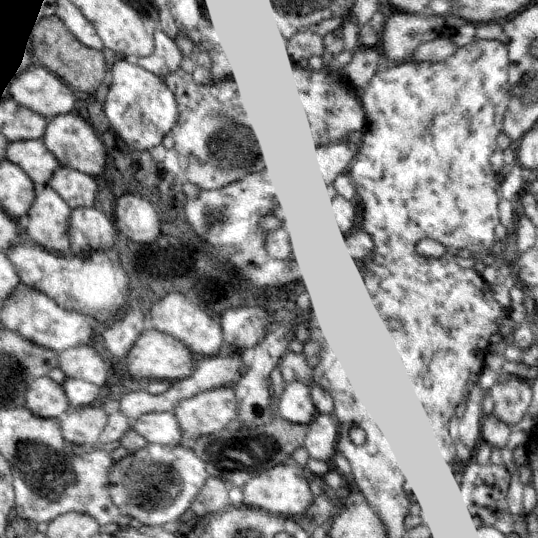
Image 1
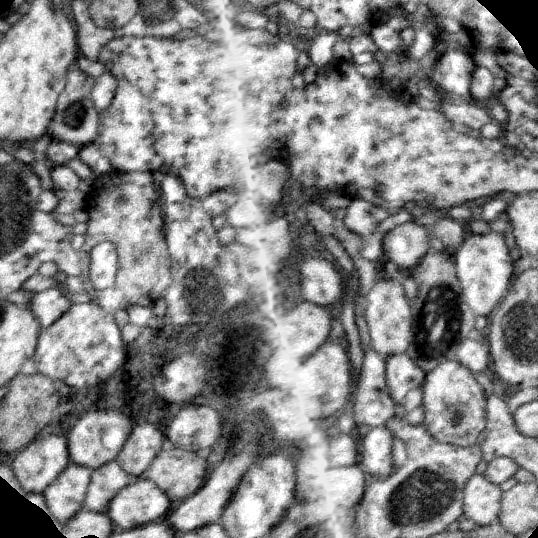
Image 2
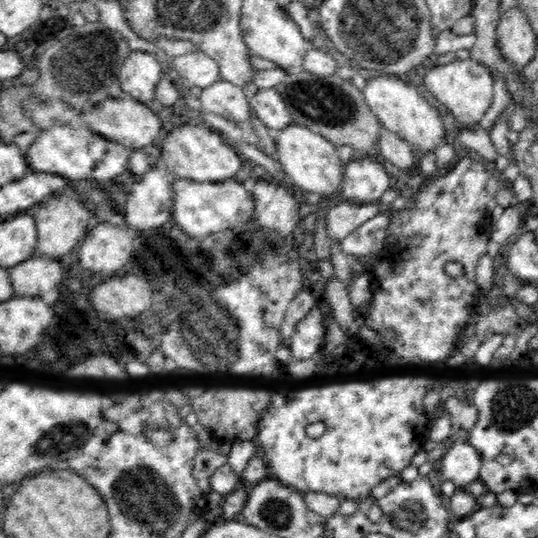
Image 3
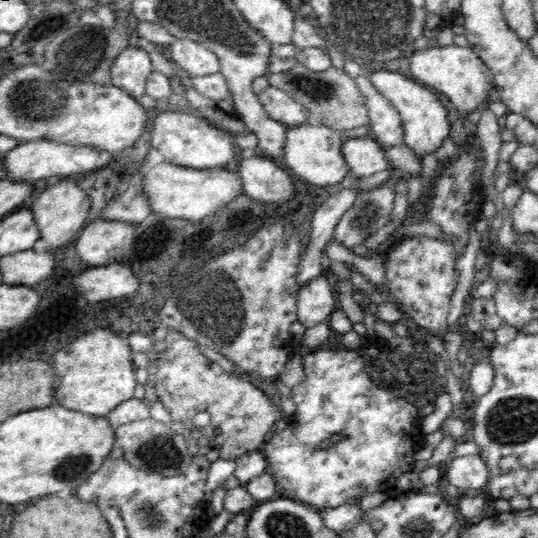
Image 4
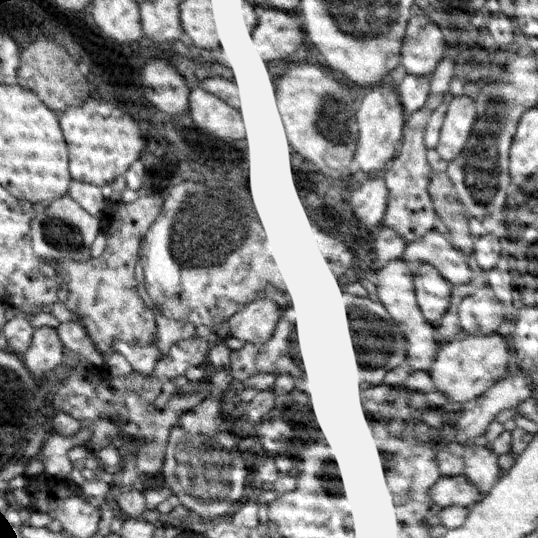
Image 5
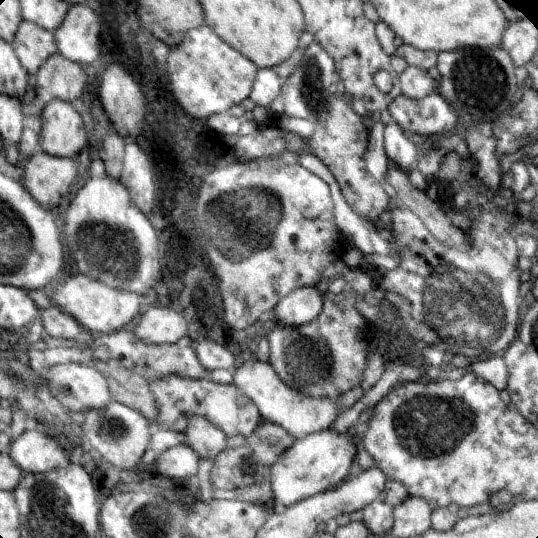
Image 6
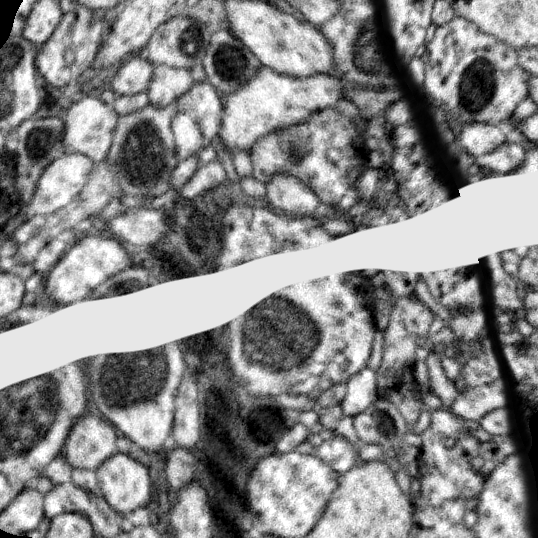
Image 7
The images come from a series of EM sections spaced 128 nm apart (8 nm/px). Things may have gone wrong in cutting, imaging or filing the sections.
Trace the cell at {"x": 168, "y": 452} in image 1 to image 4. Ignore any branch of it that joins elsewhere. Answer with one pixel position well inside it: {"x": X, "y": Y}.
{"x": 262, "y": 7}

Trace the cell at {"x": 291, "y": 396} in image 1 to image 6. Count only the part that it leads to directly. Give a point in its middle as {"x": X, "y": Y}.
{"x": 229, "y": 409}

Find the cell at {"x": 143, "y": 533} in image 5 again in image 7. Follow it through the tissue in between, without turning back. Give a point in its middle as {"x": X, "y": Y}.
{"x": 477, "y": 139}

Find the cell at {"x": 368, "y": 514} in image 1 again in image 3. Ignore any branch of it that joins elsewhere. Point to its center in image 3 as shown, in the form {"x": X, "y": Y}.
{"x": 465, "y": 87}

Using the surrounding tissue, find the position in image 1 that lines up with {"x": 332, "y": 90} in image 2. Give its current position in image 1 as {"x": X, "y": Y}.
{"x": 458, "y": 293}

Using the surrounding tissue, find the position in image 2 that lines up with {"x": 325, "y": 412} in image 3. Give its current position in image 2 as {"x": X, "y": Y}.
{"x": 180, "y": 133}

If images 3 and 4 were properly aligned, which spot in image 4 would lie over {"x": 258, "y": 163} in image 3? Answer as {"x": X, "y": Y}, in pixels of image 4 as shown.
{"x": 256, "y": 151}

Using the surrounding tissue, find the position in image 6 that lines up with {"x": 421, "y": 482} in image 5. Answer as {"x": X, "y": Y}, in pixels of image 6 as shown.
{"x": 420, "y": 473}

